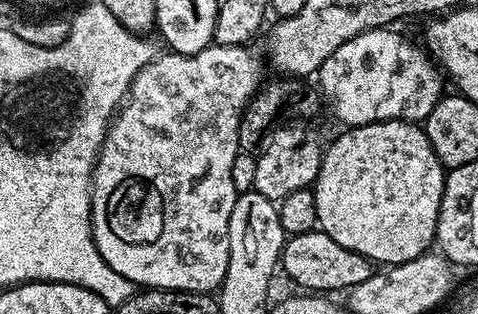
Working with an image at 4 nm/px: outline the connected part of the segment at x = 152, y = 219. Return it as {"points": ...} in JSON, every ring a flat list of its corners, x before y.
{"points":[[208,45,203,51,195,55,183,55,165,51,165,54,151,60,138,71,131,83,129,92,114,118,109,123,109,130,105,133,105,141,101,145,101,153,93,164,91,178,91,220,93,222,93,242,103,255,107,267,123,279,129,281,130,286,144,287,145,289,172,289,174,293,204,293,212,294,220,289,227,275,228,252,231,248,228,243,231,211,235,208,238,196,235,183,231,180,231,163,235,163,238,155,237,132,241,126,241,114,249,106,258,92,257,84,261,81,261,61,253,57,249,47,245,45]]}

